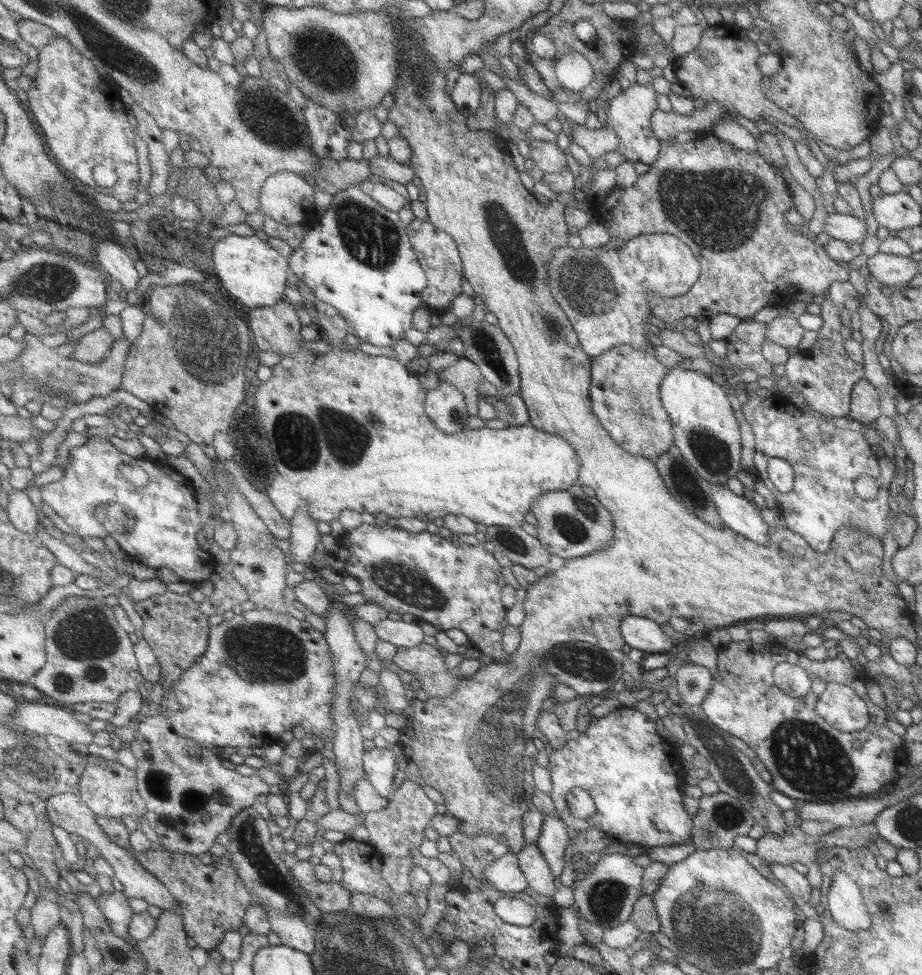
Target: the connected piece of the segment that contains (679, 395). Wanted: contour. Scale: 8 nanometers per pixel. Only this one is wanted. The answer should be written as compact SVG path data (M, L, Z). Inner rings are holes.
M675 365L660 383L660 400L672 424L674 445L694 471L710 484L725 484L742 470L740 428L724 386L700 371Z

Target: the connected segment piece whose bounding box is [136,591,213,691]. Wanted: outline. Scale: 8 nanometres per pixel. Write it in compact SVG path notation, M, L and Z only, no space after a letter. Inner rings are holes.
M166 591L154 598L136 603L136 610L144 622L143 638L153 645L165 670L165 689L175 688L186 670L190 669L206 651L211 639L210 617L202 611L201 603L192 594Z

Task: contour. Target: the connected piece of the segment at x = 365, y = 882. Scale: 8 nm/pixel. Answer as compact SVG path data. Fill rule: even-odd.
M347 838L335 843L334 852L342 860L346 888L390 901L394 890L385 877L385 856L374 845Z

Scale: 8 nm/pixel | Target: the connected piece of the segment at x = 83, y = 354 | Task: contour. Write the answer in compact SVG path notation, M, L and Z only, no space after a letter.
M101 326L79 340L72 358L89 366L100 366L112 354L116 342L112 332Z

